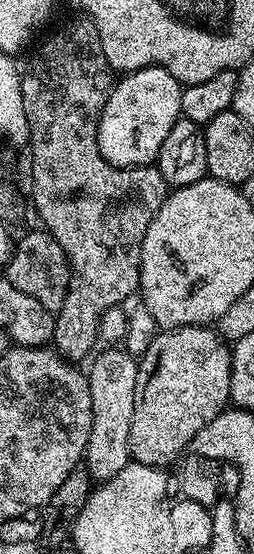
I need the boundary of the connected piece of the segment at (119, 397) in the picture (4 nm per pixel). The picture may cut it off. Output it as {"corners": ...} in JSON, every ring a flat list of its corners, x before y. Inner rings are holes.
{"corners":[[108,346,103,349,105,352,97,351,96,361,95,356,91,361,92,369,87,369,86,372,92,399,92,425,83,463,87,467,89,477,96,482,108,480,130,463,128,443,130,422,134,418,134,390,138,364,134,356,132,360,131,354,123,352,122,349,120,346]]}

